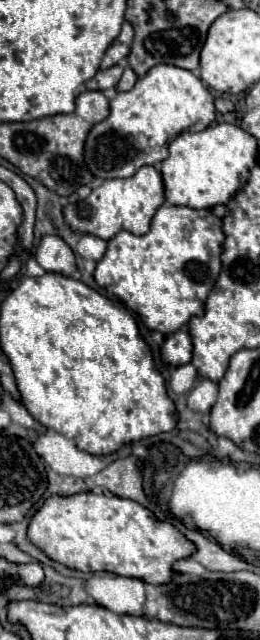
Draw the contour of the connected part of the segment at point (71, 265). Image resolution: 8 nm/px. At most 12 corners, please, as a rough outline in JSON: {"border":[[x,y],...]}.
{"border":[[43,235],[33,257],[45,271],[71,275],[75,255],[57,235]]}

